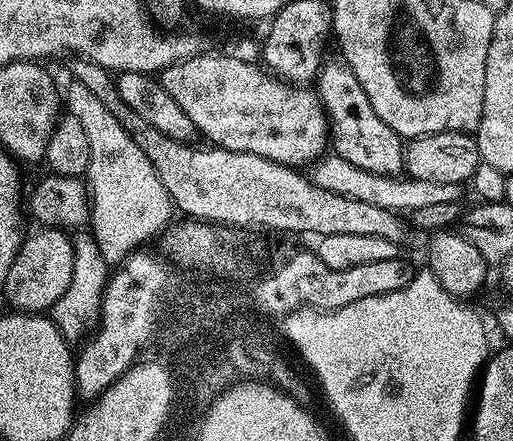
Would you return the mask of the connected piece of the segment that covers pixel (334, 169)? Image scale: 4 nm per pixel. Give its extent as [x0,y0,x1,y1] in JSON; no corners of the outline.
[308,155,463,211]

